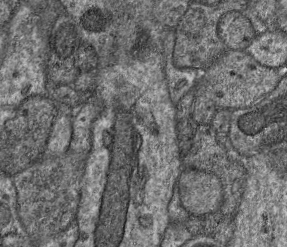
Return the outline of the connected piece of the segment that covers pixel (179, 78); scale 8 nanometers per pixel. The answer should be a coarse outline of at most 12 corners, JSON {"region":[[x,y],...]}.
{"region":[[174,29],[166,30],[164,72],[174,105],[199,82],[201,72],[174,64]]}

